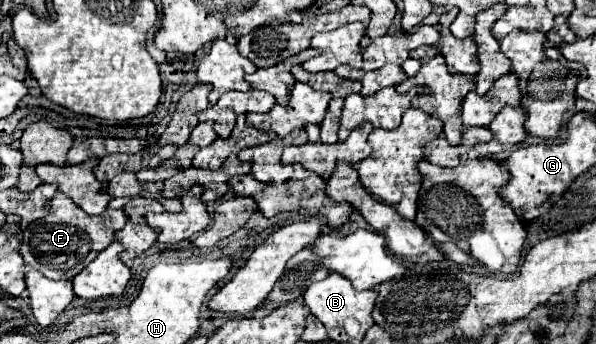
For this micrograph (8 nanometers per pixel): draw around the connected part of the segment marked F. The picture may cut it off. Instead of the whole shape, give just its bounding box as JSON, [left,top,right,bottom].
[22,193,114,279]

